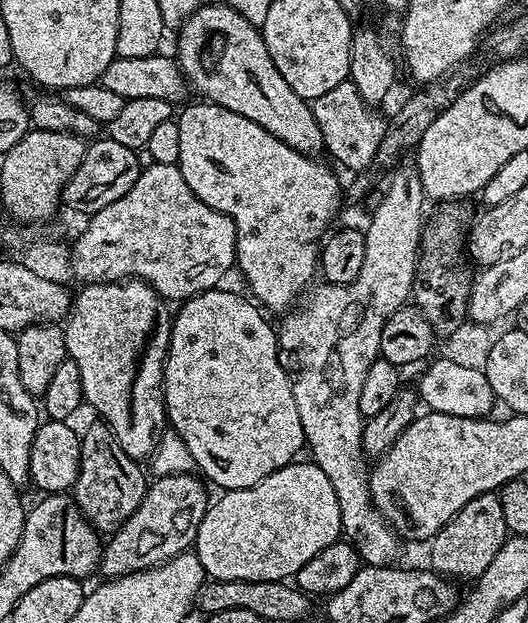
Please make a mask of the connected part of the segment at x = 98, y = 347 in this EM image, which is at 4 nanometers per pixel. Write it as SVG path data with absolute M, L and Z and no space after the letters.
M123 279L120 283L87 283L80 288L82 291L72 296L71 314L64 320L63 330L65 332L65 354L68 358L79 365L79 377L83 385L83 400L90 408L98 411L100 418L115 433L115 441L123 445L123 453L127 457L138 461L145 461L152 456L153 450L159 445L161 434L167 429L167 416L165 414L165 358L169 352L169 329L171 326L171 311L168 311L166 300L162 299L160 293L149 283L141 279Z

